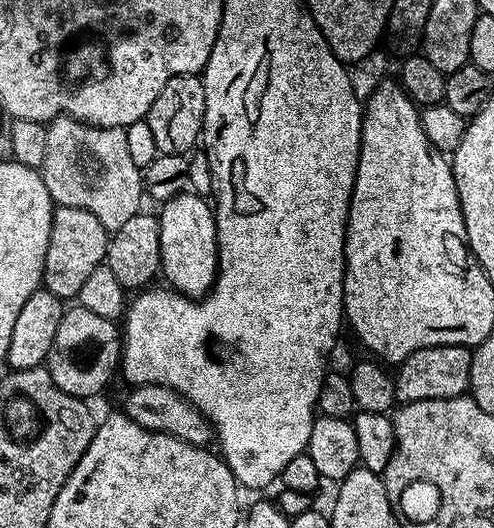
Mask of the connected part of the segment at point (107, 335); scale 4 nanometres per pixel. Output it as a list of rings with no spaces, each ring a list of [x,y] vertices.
[[[78,304],[65,309],[62,324],[58,324],[58,332],[54,336],[54,344],[50,348],[46,365],[54,384],[75,398],[92,400],[108,386],[108,381],[118,374],[122,362],[122,334],[116,322],[102,320],[94,312],[89,312]]]

